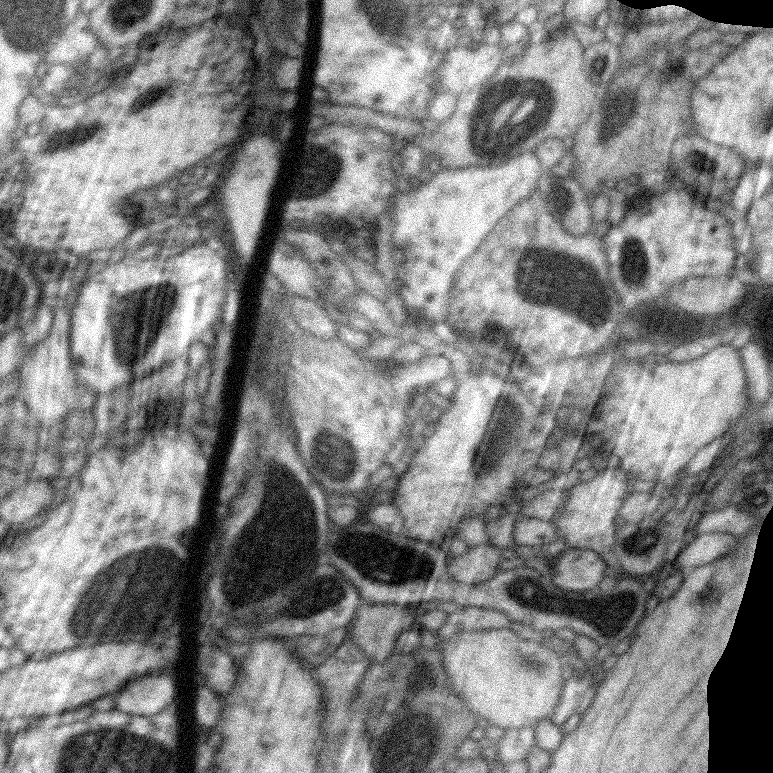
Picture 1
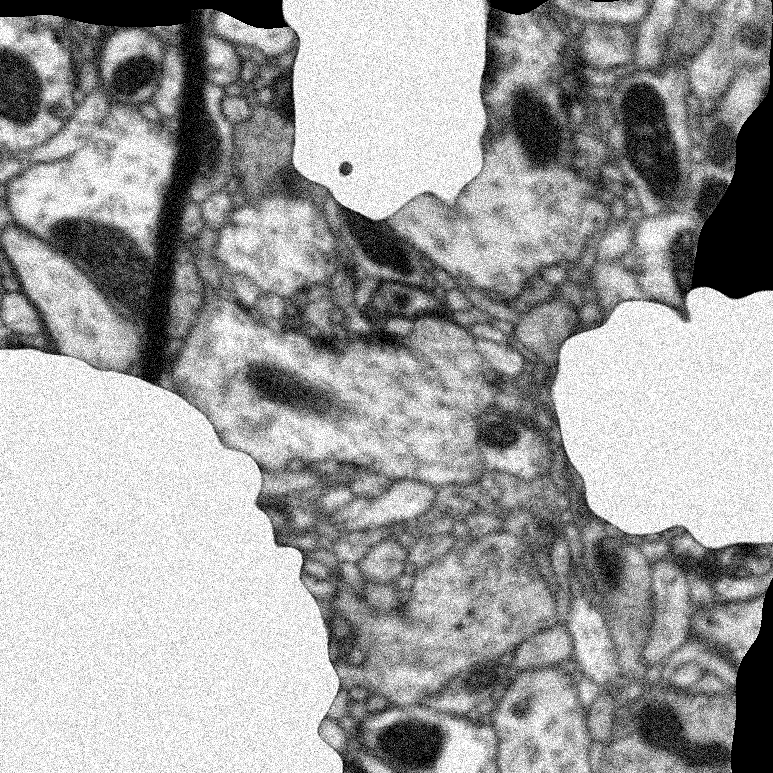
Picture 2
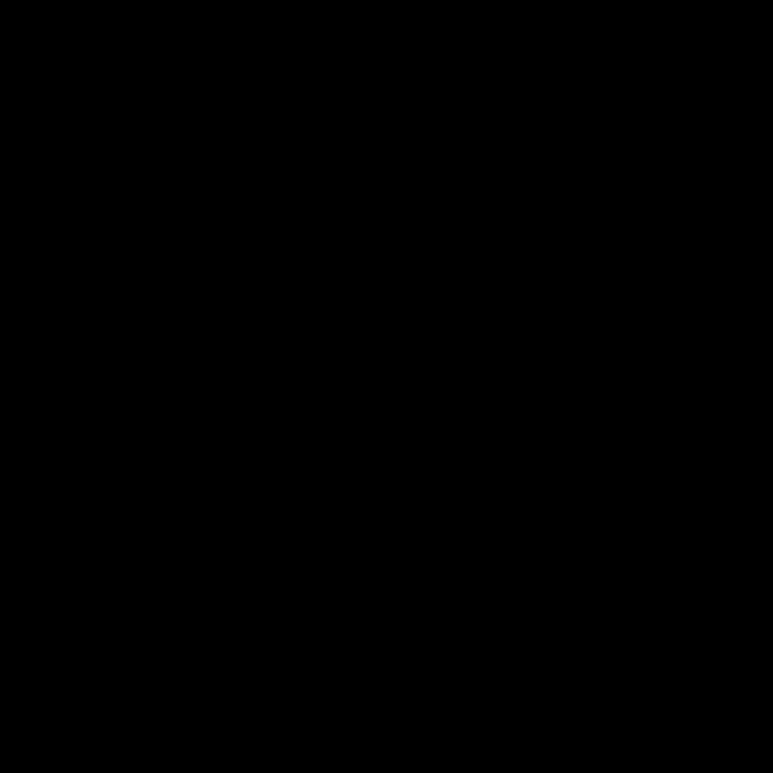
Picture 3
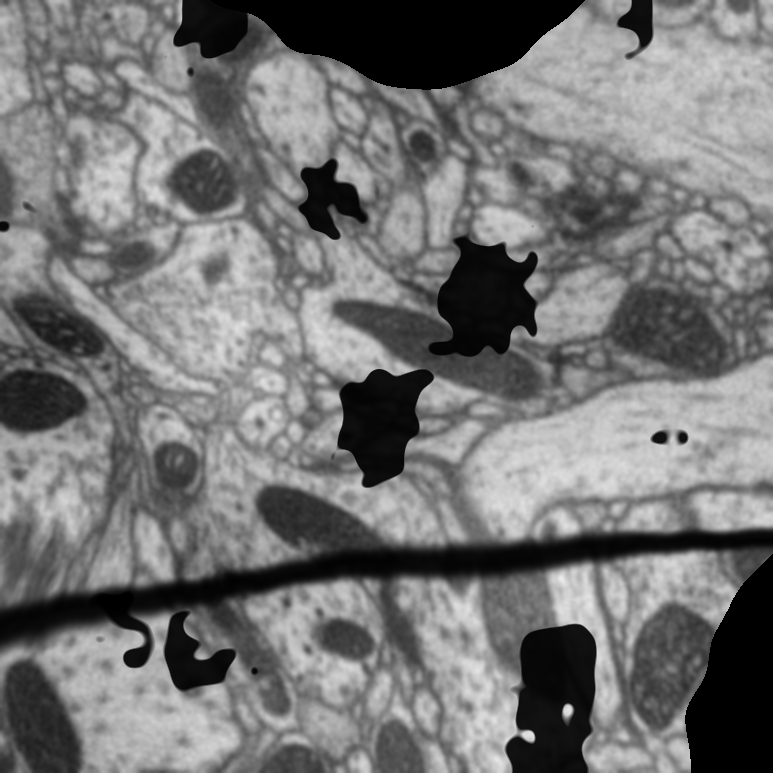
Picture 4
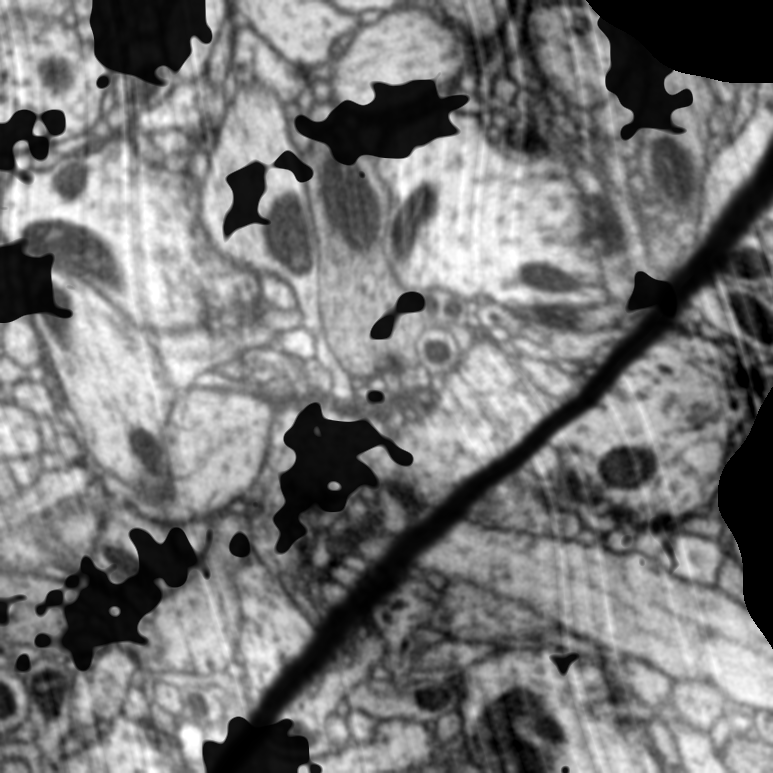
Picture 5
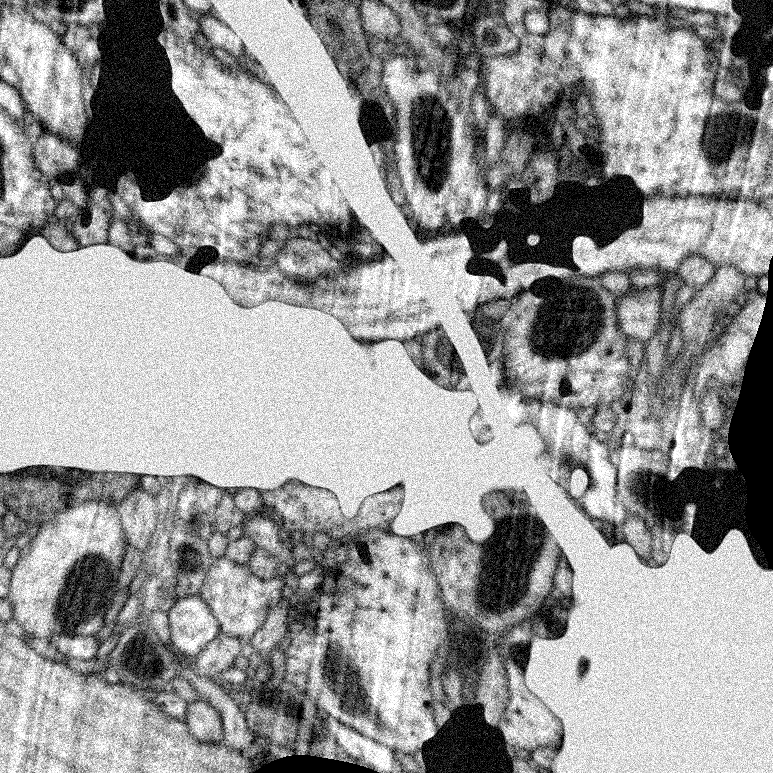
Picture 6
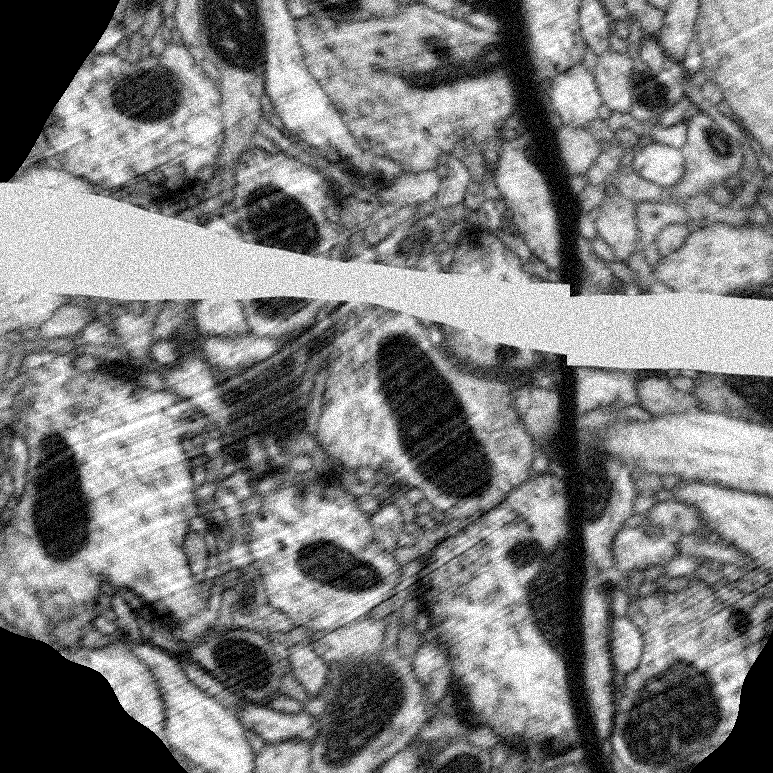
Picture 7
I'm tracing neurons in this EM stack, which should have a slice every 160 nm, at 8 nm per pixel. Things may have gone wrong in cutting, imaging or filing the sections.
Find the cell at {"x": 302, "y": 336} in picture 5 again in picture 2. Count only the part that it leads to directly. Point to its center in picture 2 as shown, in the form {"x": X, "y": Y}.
{"x": 282, "y": 243}

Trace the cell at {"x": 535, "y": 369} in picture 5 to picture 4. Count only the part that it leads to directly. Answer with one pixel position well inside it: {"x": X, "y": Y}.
{"x": 150, "y": 537}

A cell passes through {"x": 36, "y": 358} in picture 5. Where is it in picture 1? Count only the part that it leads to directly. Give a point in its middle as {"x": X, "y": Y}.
{"x": 151, "y": 694}

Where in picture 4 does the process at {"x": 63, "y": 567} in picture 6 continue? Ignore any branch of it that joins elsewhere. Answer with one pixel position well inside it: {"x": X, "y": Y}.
{"x": 579, "y": 308}

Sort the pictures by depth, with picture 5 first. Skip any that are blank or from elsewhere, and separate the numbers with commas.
5, 2, 4, 7, 1, 6

